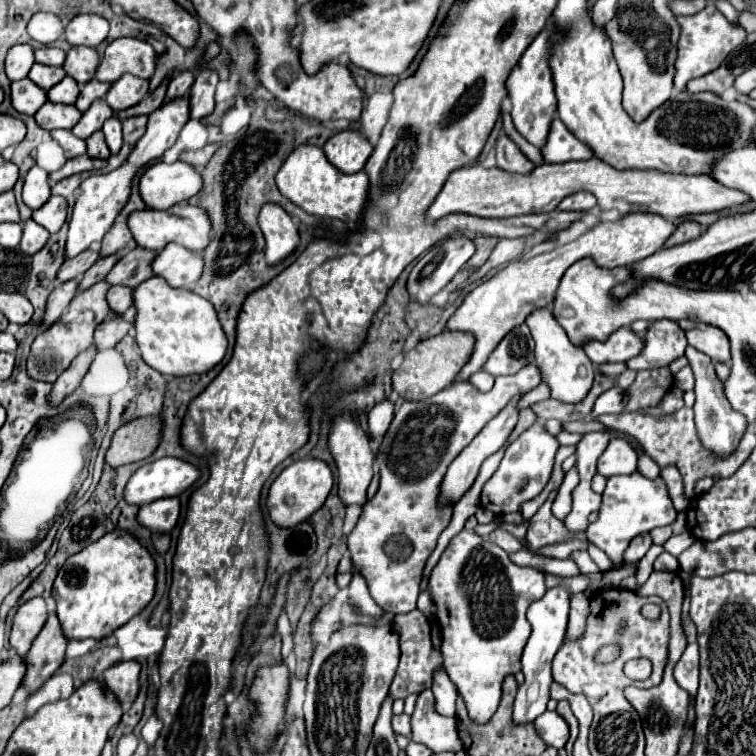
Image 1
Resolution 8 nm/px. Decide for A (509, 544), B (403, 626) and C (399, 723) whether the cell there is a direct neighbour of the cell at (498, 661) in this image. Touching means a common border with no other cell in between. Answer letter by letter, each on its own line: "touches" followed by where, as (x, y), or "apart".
A: touches (498, 546)
B: touches (442, 657)
C: apart

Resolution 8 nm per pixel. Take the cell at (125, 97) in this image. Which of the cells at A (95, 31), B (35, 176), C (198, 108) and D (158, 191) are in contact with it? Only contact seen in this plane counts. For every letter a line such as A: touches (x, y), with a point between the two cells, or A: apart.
A: apart
B: apart
C: apart
D: apart

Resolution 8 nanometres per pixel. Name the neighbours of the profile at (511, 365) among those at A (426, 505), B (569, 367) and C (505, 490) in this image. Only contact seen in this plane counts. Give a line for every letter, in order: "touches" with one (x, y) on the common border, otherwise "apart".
A: touches (516, 372)
B: touches (533, 340)
C: apart

